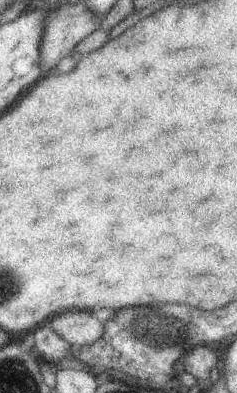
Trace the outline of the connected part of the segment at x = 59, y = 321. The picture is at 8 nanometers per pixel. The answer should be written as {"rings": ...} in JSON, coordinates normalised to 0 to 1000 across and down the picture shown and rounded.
{"rings":[[[274,791],[219,809],[215,824],[312,880],[401,878],[443,858],[443,819],[367,791]]]}

